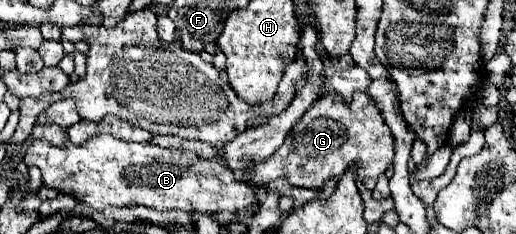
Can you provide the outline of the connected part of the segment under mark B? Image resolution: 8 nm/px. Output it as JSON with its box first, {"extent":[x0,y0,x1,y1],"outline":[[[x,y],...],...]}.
{"extent":[24,135,256,215],"outline":[[[96,135],[96,139],[86,141],[84,145],[72,145],[66,143],[64,147],[56,147],[48,143],[46,139],[34,139],[26,153],[24,163],[30,167],[38,167],[42,171],[42,183],[50,189],[56,189],[60,193],[72,195],[76,201],[90,205],[96,211],[102,211],[106,207],[130,207],[130,205],[144,205],[154,207],[158,211],[188,211],[188,213],[204,213],[212,215],[218,211],[240,211],[248,209],[256,203],[256,193],[238,181],[232,171],[228,171],[222,163],[216,159],[200,159],[192,151],[182,149],[162,149],[150,143],[124,143],[120,139],[114,139],[112,135]]]}

